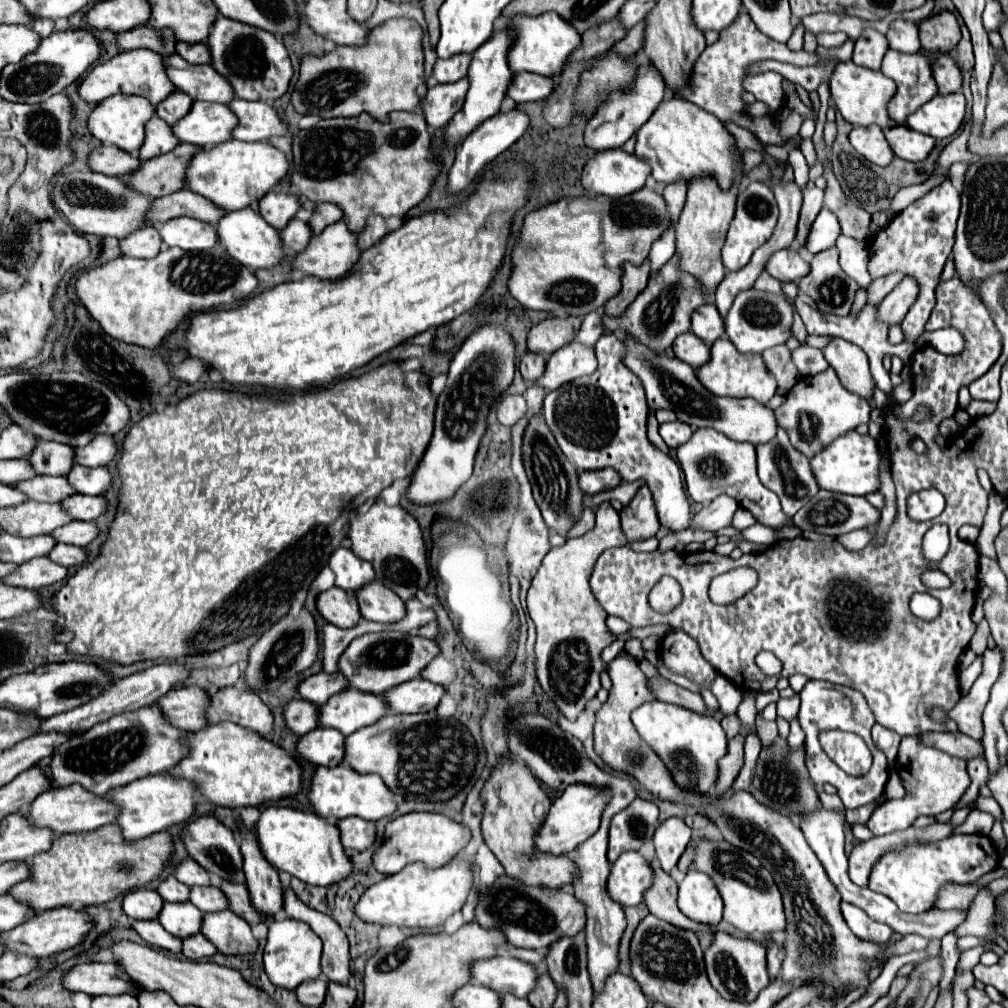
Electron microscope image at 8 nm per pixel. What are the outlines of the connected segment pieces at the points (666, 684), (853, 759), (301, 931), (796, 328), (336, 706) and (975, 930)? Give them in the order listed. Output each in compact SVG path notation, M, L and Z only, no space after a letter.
M651 678L649 680L649 688L651 692L655 694L655 698L659 698L661 702L671 702L671 704L677 704L677 706L683 706L683 708L689 708L693 712L701 712L701 714L709 714L705 710L705 704L703 704L703 698L695 692L689 692L665 678Z
M827 730L819 734L819 742L827 756L843 768L847 774L867 774L872 764L872 755L866 743L857 740L855 734L840 730Z
M279 918L269 922L269 936L263 952L263 966L275 986L293 990L301 982L317 980L321 976L321 940L311 928L299 920Z
M794 311L794 318L793 318L793 324L792 324L792 334L793 336L801 343L805 344L806 339L808 337L807 331L805 329L805 326L799 317L797 311Z
M343 690L333 694L325 704L317 706L319 726L335 728L343 736L357 732L363 726L377 722L387 714L383 696L375 696L359 690Z
M987 886L981 888L975 900L977 900L977 908L971 908L973 912L969 914L969 918L955 930L958 937L973 935L979 938L989 938L993 936L995 924L991 924L991 918L995 914L995 898L991 890Z

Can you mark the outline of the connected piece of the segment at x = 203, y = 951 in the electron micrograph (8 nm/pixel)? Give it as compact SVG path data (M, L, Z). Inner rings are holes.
M195 934L195 936L185 936L181 938L183 948L181 954L189 960L201 960L207 956L213 956L217 952L217 948L203 936L203 934Z

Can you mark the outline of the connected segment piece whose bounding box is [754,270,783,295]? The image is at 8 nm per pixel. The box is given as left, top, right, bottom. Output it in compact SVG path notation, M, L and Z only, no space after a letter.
M763 270L759 278L756 280L754 288L783 295L781 282L770 276L766 270Z

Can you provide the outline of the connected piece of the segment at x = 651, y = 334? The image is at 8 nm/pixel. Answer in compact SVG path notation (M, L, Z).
M673 254L673 258L655 274L651 274L647 288L635 298L635 302L627 308L625 316L615 320L615 318L603 318L605 330L609 332L629 332L649 348L655 348L657 352L665 352L673 344L673 340L689 332L691 328L691 312L699 308L701 304L707 304L709 296L703 292L703 286L695 276L689 272L679 270L679 254Z

